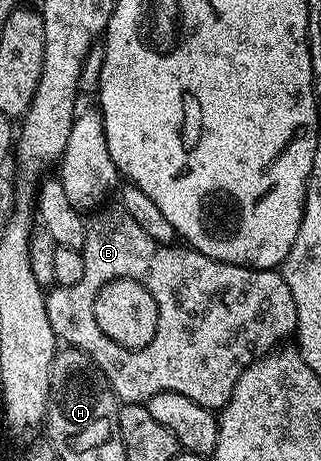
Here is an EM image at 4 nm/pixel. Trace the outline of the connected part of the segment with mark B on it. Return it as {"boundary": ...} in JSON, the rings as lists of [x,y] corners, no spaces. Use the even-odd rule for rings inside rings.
{"boundary":[[[100,209],[85,222],[86,241],[84,242],[84,264],[82,265],[82,281],[78,281],[78,285],[70,285],[69,287],[53,286],[51,290],[45,294],[44,301],[46,303],[46,317],[50,317],[50,329],[54,329],[57,340],[61,344],[74,347],[80,350],[84,355],[91,359],[97,371],[104,376],[108,387],[116,394],[117,400],[121,404],[126,403],[143,403],[147,404],[148,400],[154,398],[158,393],[174,393],[182,397],[188,397],[190,401],[194,401],[198,405],[209,409],[219,409],[224,407],[230,401],[230,397],[234,393],[234,385],[238,381],[238,377],[242,377],[242,373],[251,366],[256,360],[261,359],[279,348],[284,338],[295,336],[296,334],[296,310],[294,309],[294,297],[290,293],[290,285],[286,285],[283,274],[279,270],[269,269],[267,271],[257,271],[255,267],[239,267],[233,263],[223,263],[222,261],[214,261],[210,257],[206,257],[201,251],[193,251],[187,245],[169,245],[154,241],[154,237],[147,235],[138,225],[138,221],[134,221],[134,217],[130,217],[123,209],[115,209],[116,211],[104,211]],[[122,279],[133,279],[138,281],[144,287],[144,290],[150,293],[152,302],[156,304],[156,331],[153,333],[148,344],[144,347],[136,347],[129,349],[125,344],[112,339],[100,327],[98,311],[94,304],[97,302],[98,296],[107,288],[109,283],[114,283]]]}

